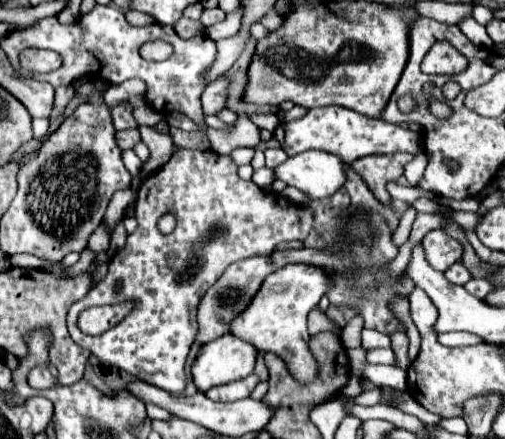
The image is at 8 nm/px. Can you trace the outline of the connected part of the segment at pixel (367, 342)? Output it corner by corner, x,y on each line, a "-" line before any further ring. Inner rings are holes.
364,328
361,334
361,346
366,351
375,348
390,347
391,340
388,335
379,333
376,330

